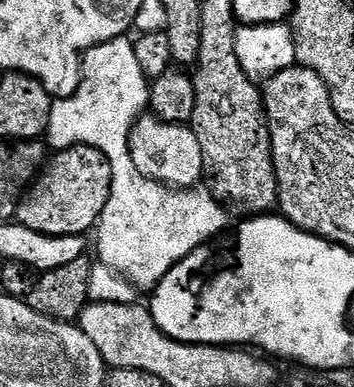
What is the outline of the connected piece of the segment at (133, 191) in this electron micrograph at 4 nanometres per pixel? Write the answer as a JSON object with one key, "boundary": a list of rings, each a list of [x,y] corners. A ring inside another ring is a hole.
{"boundary":[[[133,38],[113,39],[87,51],[82,56],[82,84],[74,95],[55,102],[45,138],[54,149],[79,145],[95,147],[100,149],[100,153],[104,153],[104,157],[108,157],[112,165],[112,185],[108,205],[104,205],[104,213],[99,217],[96,228],[101,266],[111,267],[117,275],[125,277],[136,288],[153,289],[181,259],[188,257],[188,253],[209,244],[213,235],[218,235],[225,229],[228,211],[205,186],[195,185],[185,189],[167,187],[164,183],[144,177],[144,173],[136,169],[128,146],[128,120],[131,118],[130,110],[134,107],[130,100],[134,95],[134,75],[141,76],[142,70],[136,62]]]}

